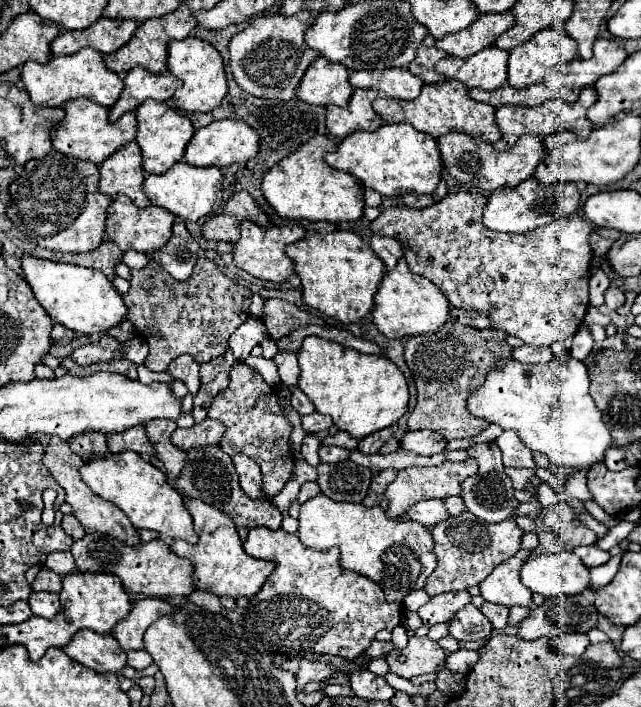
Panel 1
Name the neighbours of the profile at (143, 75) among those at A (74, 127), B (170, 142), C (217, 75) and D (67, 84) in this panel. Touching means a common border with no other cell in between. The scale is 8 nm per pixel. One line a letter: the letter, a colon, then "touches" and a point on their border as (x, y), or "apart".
A: touches (120, 118)
B: touches (152, 99)
C: touches (178, 79)
D: touches (120, 93)

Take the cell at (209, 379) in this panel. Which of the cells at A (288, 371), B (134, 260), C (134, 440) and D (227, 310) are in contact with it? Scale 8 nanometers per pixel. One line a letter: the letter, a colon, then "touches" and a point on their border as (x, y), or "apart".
A: apart
B: apart
C: apart
D: touches (215, 358)

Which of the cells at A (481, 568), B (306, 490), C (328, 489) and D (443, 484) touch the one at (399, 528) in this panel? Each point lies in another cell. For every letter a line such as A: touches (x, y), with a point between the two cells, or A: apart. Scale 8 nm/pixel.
A: touches (435, 558)
B: touches (308, 498)
C: touches (339, 501)
D: touches (391, 518)

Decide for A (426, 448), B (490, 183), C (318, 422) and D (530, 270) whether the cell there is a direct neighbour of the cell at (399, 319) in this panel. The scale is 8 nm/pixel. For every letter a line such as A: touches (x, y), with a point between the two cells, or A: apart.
A: apart
B: apart
C: apart
D: touches (427, 279)

